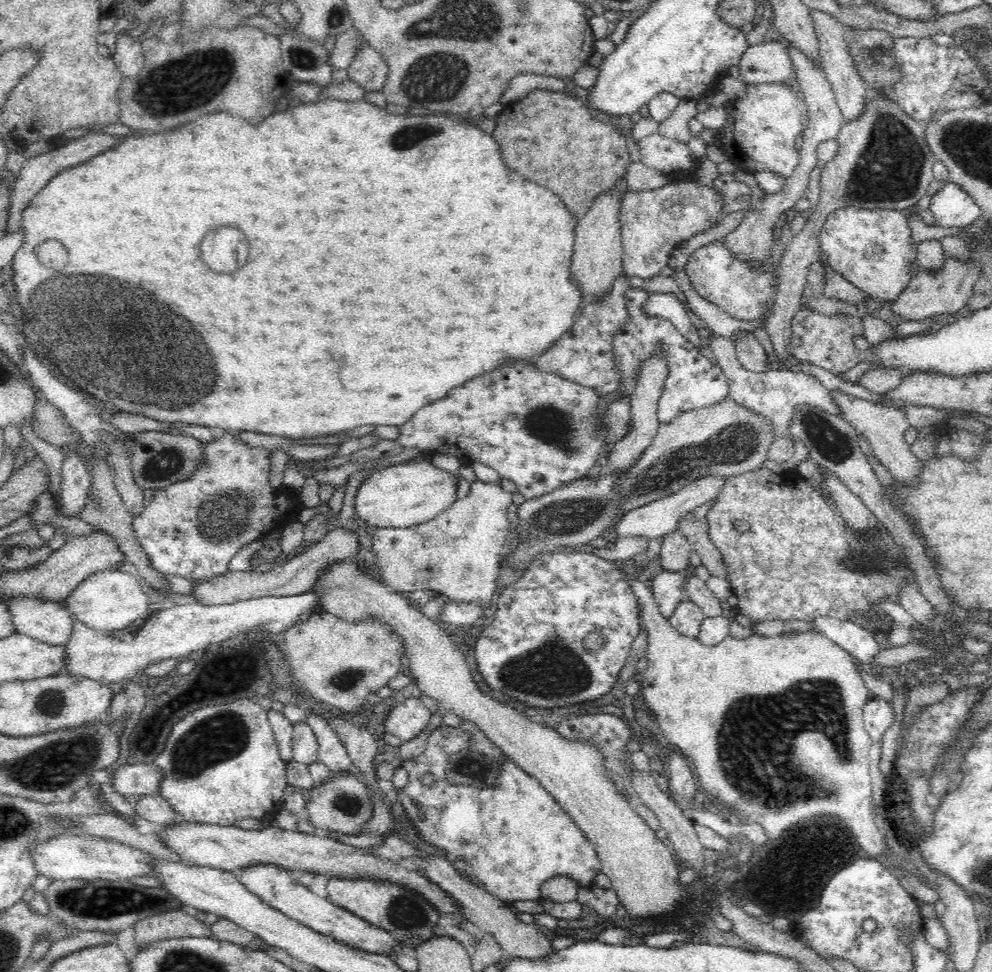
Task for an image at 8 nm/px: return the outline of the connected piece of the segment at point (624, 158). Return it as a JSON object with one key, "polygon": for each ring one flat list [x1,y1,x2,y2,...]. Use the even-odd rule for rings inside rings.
{"polygon":[[537,89,505,110,512,110,512,114,499,113,492,136,500,145,506,166,552,190,577,219,584,218,600,193,624,178,632,162,626,137,612,125,593,118,582,99],[508,116,518,122,504,122]]}

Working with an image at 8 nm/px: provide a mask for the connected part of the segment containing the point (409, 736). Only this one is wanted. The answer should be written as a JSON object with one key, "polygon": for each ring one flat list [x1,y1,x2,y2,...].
{"polygon":[[408,698,390,710,384,721,385,732,406,742,416,738,430,722,430,709,421,704,421,698]]}

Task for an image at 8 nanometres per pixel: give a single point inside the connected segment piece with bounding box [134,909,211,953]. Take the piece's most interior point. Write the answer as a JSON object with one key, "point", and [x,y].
{"point":[177,924]}

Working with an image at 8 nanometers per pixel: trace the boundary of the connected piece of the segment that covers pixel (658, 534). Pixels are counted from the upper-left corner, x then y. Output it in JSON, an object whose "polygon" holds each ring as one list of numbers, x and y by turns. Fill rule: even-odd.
{"polygon":[[706,474,706,476,697,478,697,480,682,488,679,492,667,495,665,499,626,512,613,528,613,532,617,534,617,540,626,538,626,536,634,536,634,538,642,538,644,536,648,540,656,540,656,538,662,538,662,536,665,537,667,534,678,529,678,522,682,520,682,514,688,514,688,512,696,510,698,506,715,500,720,495,720,492,722,492,725,484,726,478,723,476]]}

